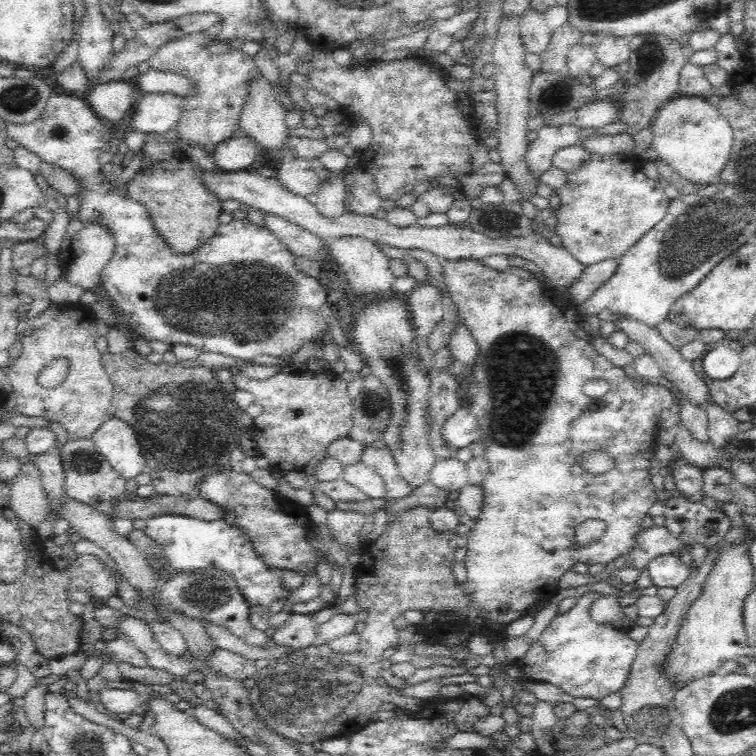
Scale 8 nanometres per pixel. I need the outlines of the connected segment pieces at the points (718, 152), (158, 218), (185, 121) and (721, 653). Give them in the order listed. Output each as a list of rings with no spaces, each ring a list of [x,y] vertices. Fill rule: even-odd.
[[[675,96],[663,103],[652,118],[651,154],[670,166],[676,175],[691,184],[704,185],[718,180],[729,162],[734,145],[734,129],[719,109],[702,96]]]
[[[186,160],[178,170],[151,168],[134,175],[126,184],[126,197],[142,204],[148,211],[153,232],[161,238],[169,252],[176,256],[184,255],[200,248],[216,234],[223,213],[222,202],[210,191],[204,189],[198,179],[200,167]]]
[[[203,33],[174,40],[164,44],[147,60],[150,69],[190,75],[200,85],[200,98],[186,96],[184,114],[176,130],[182,143],[198,144],[207,150],[216,142],[240,132],[239,112],[248,81],[254,75],[260,75],[252,56],[240,52],[240,49],[230,50],[226,41],[209,44],[210,39]]]
[[[746,532],[740,540],[722,541],[716,549],[708,574],[701,582],[700,592],[684,616],[674,651],[669,659],[669,674],[675,676],[678,683],[712,676],[720,671],[722,662],[750,654],[744,624],[744,604],[755,584]]]

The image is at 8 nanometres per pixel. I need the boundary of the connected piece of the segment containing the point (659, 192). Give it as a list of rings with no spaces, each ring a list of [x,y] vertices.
[[[604,152],[590,154],[572,170],[567,170],[565,183],[556,188],[560,209],[556,212],[553,230],[560,238],[560,244],[570,256],[582,264],[590,266],[606,260],[608,257],[620,258],[637,240],[640,240],[655,224],[666,217],[670,204],[669,190],[662,188],[656,178],[650,178],[642,166],[632,162],[632,156],[626,152]]]

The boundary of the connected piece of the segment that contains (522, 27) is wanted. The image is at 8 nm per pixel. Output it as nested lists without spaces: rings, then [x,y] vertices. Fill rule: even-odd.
[[[528,8],[526,14],[519,18],[517,35],[526,53],[541,57],[550,44],[551,28],[546,23],[544,14]]]

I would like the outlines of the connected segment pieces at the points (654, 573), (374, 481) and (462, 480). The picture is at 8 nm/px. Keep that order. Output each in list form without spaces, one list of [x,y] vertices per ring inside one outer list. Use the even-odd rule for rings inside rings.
[[[660,553],[653,556],[644,568],[652,584],[658,588],[677,586],[689,576],[689,569],[677,553]]]
[[[362,460],[346,466],[342,478],[356,485],[369,498],[380,498],[386,494],[385,480]]]
[[[456,457],[437,459],[430,472],[431,482],[450,492],[461,491],[468,484],[467,478],[467,466]]]

